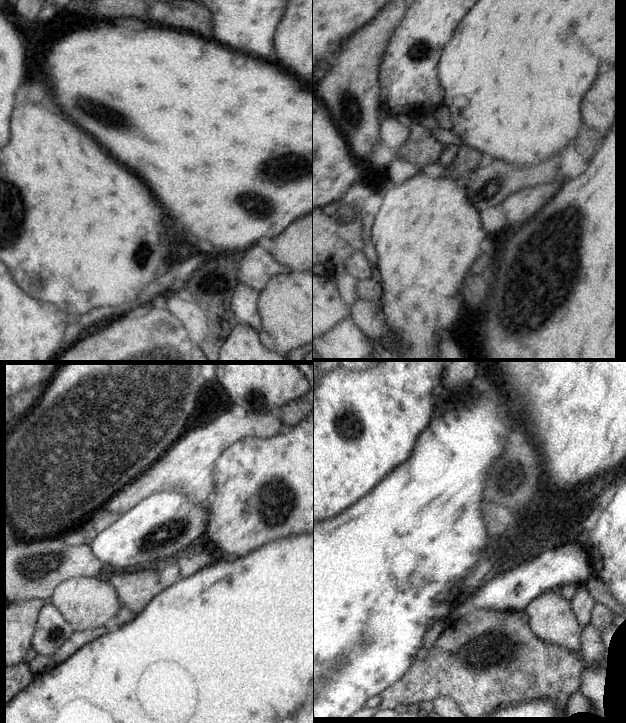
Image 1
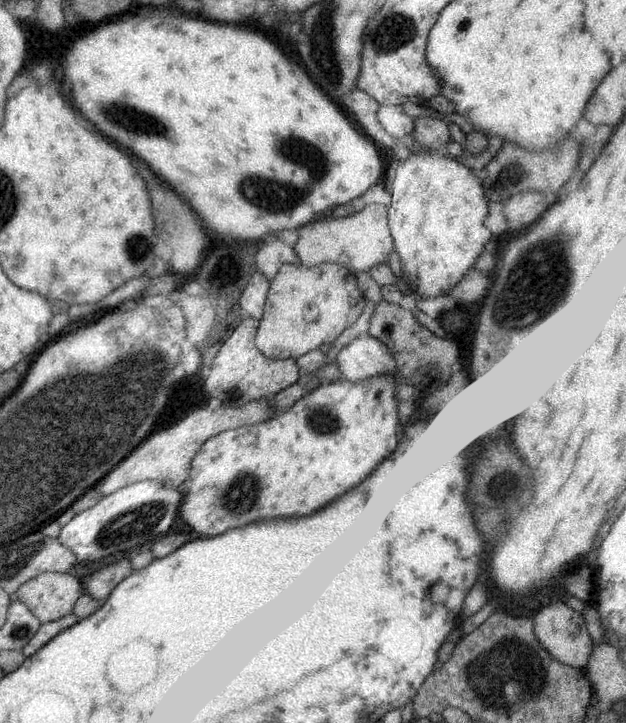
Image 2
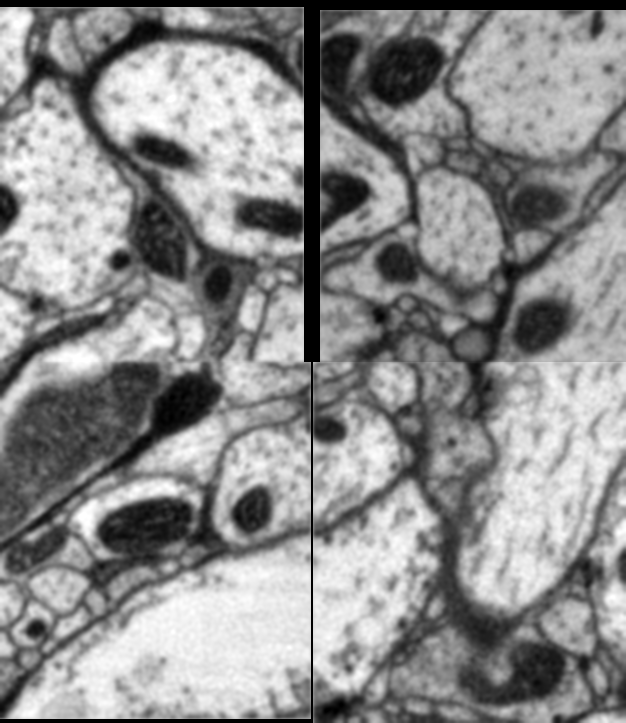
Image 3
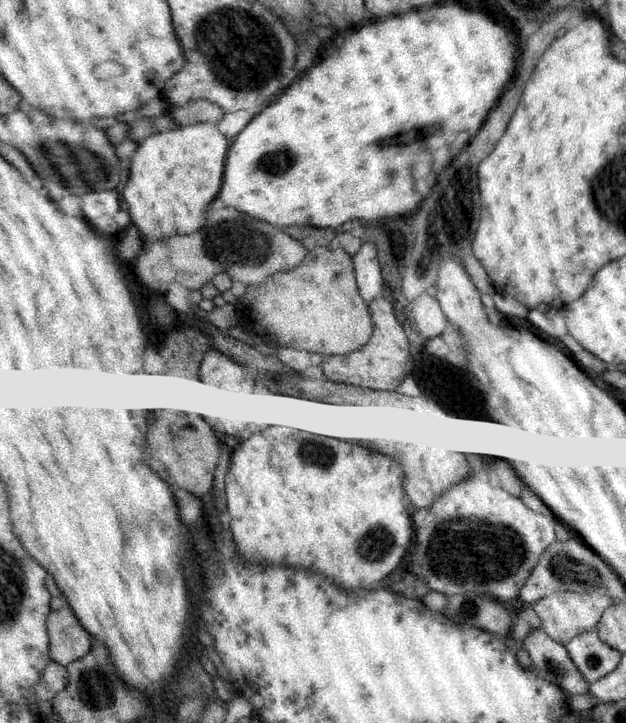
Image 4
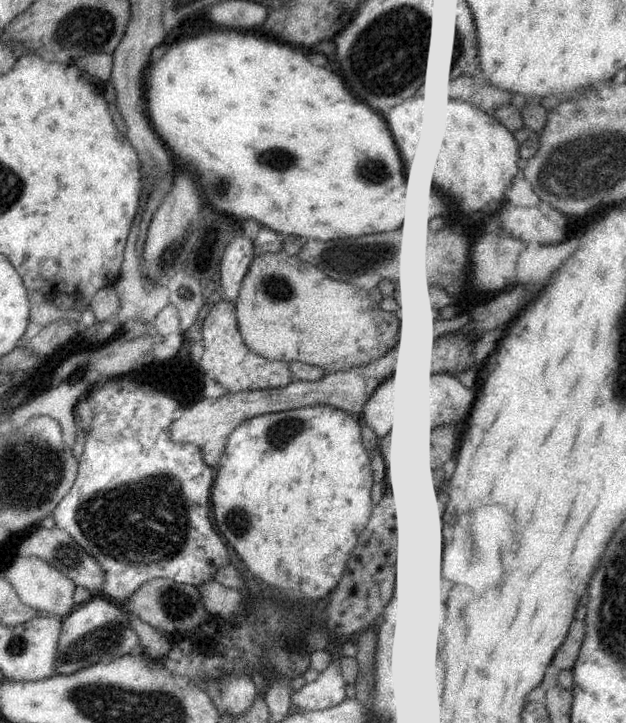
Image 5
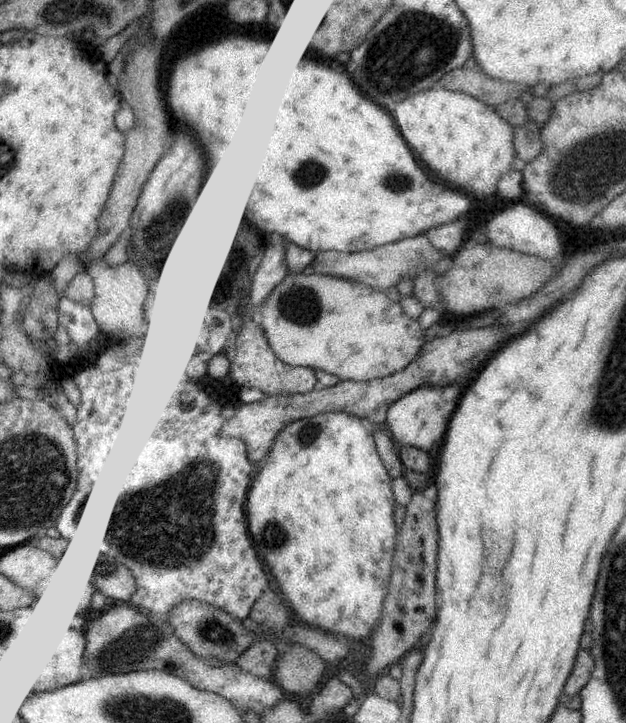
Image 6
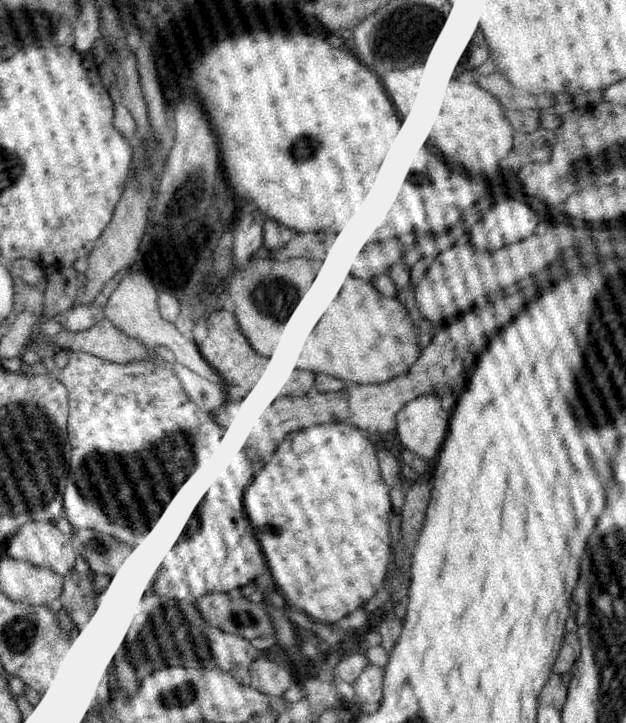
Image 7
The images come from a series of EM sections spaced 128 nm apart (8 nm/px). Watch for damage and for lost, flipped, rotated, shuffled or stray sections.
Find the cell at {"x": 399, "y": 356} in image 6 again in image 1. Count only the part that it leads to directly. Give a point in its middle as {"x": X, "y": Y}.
{"x": 294, "y": 310}

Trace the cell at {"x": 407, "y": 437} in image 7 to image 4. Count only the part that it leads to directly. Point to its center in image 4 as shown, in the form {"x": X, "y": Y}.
{"x": 225, "y": 380}

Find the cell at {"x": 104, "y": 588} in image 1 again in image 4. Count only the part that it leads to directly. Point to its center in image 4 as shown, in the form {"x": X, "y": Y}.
{"x": 564, "y": 614}

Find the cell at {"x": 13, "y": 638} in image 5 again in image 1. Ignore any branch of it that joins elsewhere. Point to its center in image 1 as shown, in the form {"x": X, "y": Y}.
{"x": 52, "y": 631}

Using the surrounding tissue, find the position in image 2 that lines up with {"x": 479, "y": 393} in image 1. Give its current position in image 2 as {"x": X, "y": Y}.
{"x": 459, "y": 384}

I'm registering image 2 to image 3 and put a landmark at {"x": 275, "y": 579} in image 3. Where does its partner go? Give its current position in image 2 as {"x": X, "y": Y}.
{"x": 263, "y": 565}

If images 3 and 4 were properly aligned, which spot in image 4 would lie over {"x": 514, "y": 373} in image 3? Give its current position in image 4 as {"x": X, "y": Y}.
{"x": 107, "y": 351}

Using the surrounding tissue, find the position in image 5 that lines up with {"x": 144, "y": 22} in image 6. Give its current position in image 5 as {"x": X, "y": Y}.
{"x": 139, "y": 34}

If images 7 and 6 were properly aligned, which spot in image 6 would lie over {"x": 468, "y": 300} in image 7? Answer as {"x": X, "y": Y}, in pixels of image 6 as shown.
{"x": 478, "y": 311}

